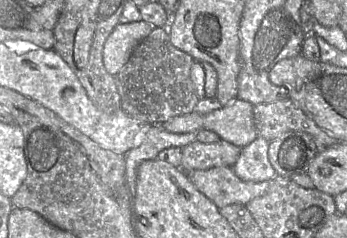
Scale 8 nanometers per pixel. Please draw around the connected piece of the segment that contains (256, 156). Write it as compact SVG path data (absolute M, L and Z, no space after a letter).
M257 136L254 141L241 149L233 166L236 176L243 181L262 182L273 179L277 173L268 159L269 142Z

